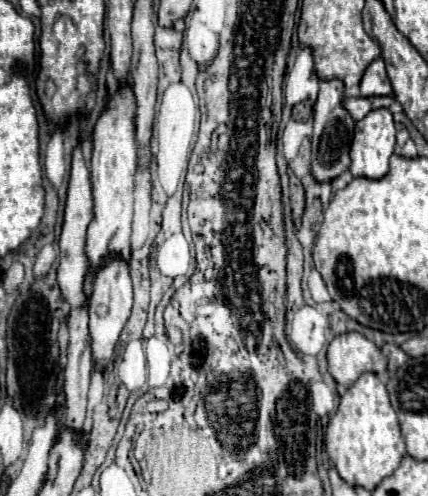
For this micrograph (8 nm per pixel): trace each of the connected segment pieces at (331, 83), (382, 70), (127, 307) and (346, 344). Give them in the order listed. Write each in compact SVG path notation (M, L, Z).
M340 78L320 80L320 94L314 104L314 132L312 132L312 174L316 180L332 180L350 166L350 142L354 136L354 120L344 108L344 82Z
M376 58L364 72L360 82L360 96L372 98L372 96L390 96L392 86L386 74L386 64L382 58Z
M108 258L94 276L94 290L88 304L88 312L90 312L88 328L92 338L92 362L96 372L104 372L106 366L112 362L114 346L118 342L124 324L130 318L130 310L132 310L132 284L128 274L128 264L118 258Z
M358 332L340 334L328 346L328 372L344 388L350 388L366 372L382 376L386 364L386 356Z

